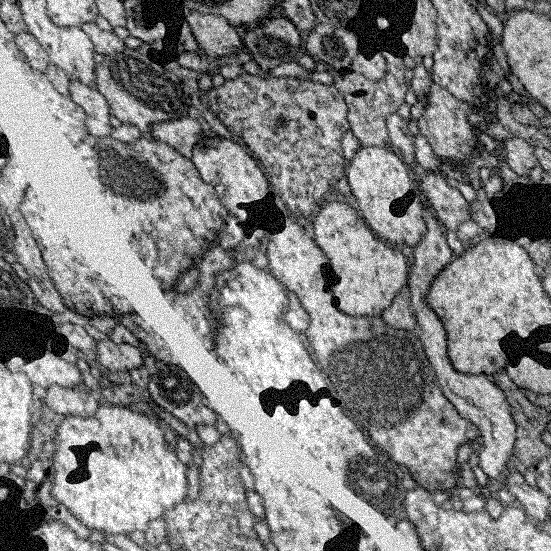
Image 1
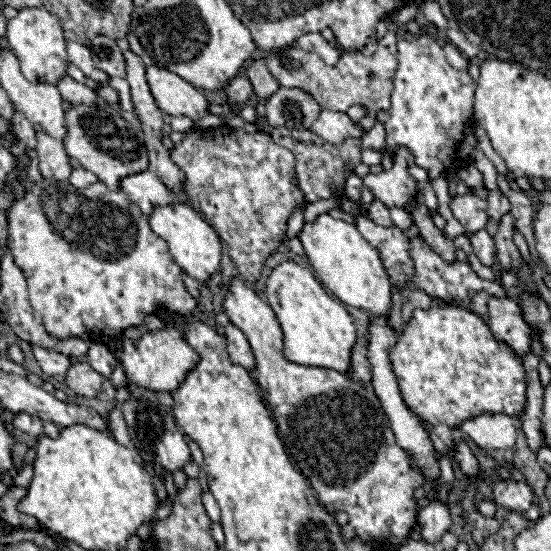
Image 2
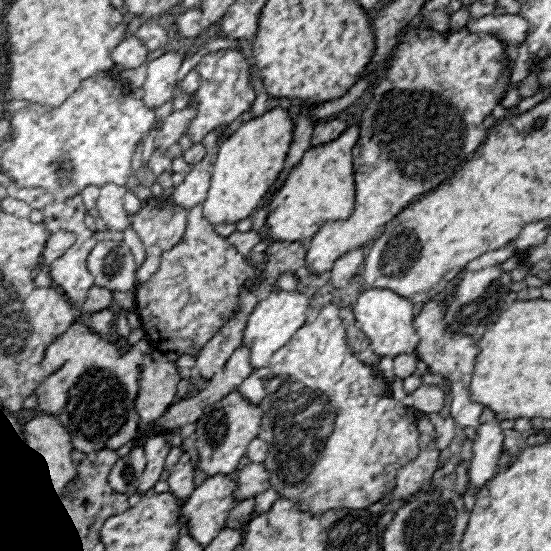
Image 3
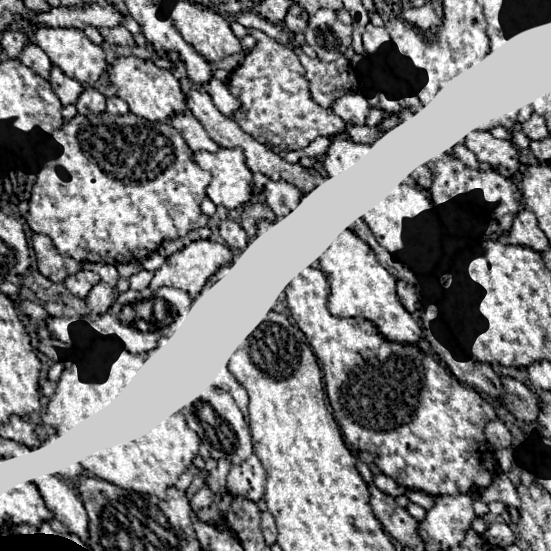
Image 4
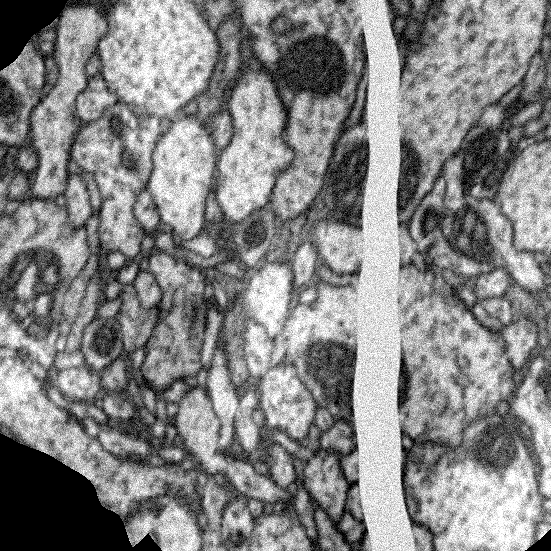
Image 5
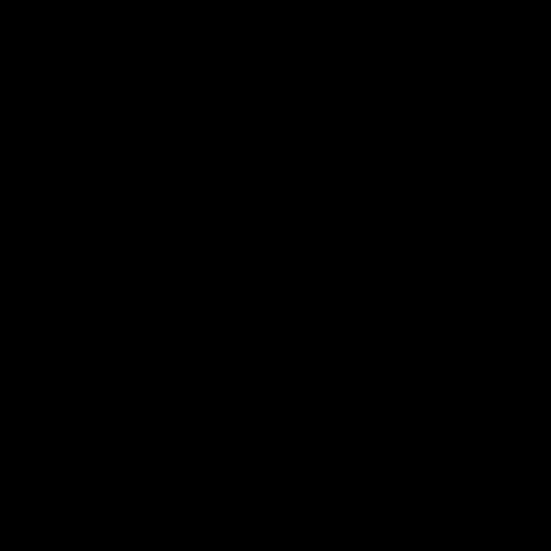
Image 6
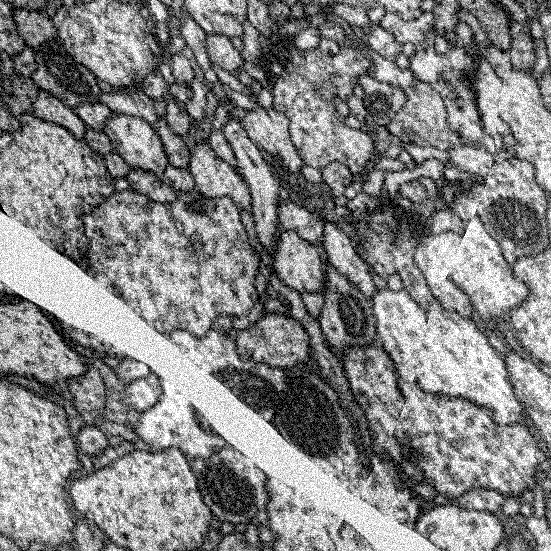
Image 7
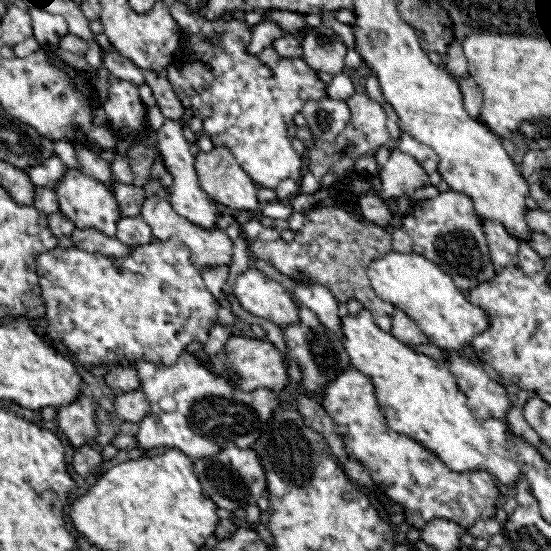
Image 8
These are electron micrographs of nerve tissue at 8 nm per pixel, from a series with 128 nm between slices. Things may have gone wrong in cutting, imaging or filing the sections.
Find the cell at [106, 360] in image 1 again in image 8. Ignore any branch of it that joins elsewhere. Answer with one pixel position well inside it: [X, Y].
[133, 406]

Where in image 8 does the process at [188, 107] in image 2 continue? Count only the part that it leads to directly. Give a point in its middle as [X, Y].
[223, 180]

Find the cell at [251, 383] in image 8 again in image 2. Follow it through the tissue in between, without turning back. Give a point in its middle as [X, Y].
[158, 362]

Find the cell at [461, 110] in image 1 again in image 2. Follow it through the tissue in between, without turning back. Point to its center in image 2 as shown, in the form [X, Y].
[395, 188]

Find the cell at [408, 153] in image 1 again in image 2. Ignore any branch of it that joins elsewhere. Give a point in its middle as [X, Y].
[354, 185]

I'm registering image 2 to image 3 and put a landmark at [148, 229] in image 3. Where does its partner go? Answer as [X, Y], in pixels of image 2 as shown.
[323, 158]

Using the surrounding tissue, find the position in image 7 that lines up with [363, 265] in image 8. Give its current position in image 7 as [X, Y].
[411, 250]

